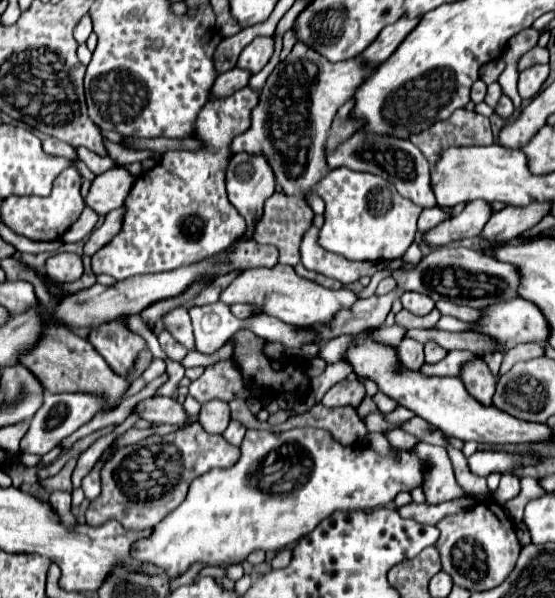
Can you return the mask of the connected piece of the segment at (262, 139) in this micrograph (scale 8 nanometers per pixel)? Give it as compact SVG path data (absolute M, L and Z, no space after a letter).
M297 39L287 59L281 61L269 75L261 89L261 101L257 109L253 109L251 129L231 141L231 153L265 153L283 191L289 195L305 195L317 185L327 169L325 137L329 137L329 125L337 109L355 95L357 87L369 73L371 67L363 61L363 57L331 63Z

